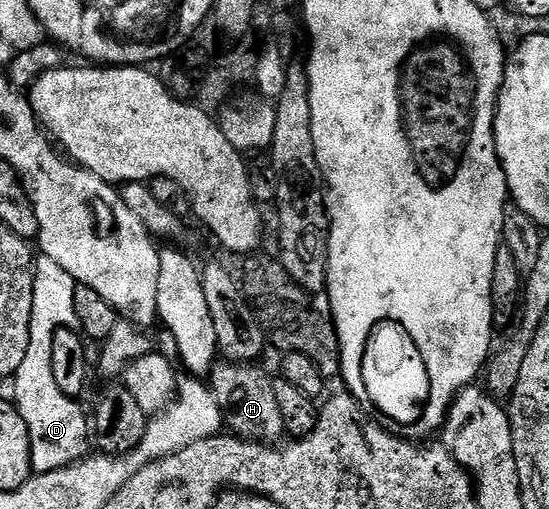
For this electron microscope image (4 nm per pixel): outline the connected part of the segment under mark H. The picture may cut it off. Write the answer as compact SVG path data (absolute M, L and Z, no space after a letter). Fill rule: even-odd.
M217 362L207 376L207 384L214 396L223 398L223 420L232 435L254 442L277 442L285 427L283 414L279 414L279 406L275 403L274 377L257 366L253 362Z

